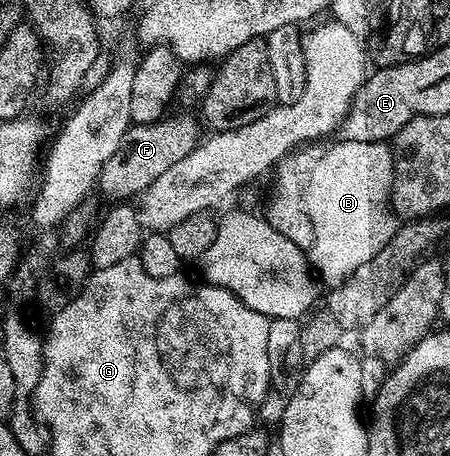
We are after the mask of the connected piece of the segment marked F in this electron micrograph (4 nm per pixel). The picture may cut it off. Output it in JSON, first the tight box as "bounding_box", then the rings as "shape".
{"bounding_box":[96,113,200,203],"shape":[[[178,113],[175,117],[165,116],[153,125],[131,124],[130,129],[124,131],[124,139],[120,139],[120,147],[116,147],[112,159],[104,163],[96,182],[97,188],[102,188],[103,195],[111,197],[109,200],[114,203],[122,203],[145,193],[149,185],[160,179],[164,171],[168,171],[168,167],[180,163],[184,155],[188,155],[197,147],[200,140],[199,118],[195,117],[190,113]]]}

